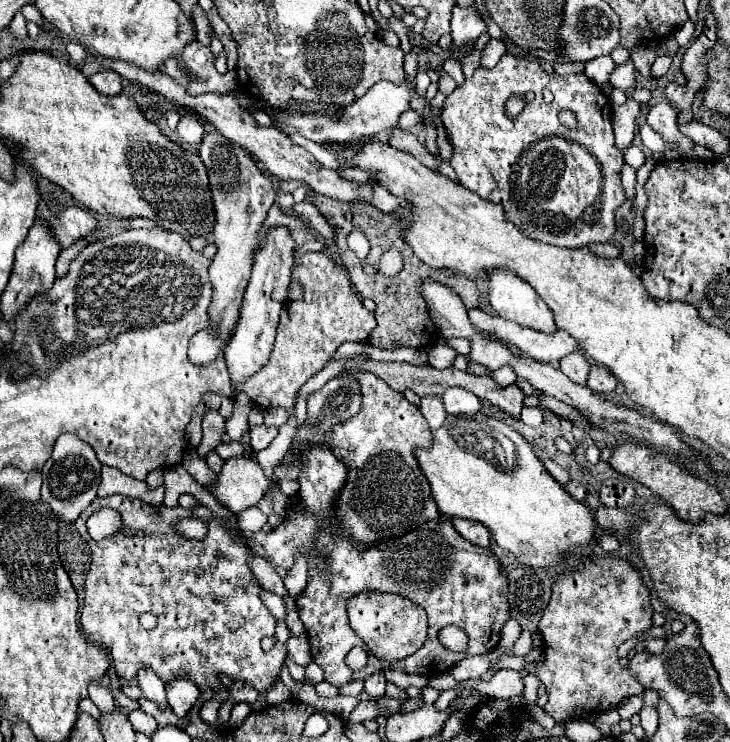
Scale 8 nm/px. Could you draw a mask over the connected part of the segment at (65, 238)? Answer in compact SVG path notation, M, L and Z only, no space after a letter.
M42 196L38 200L36 214L40 220L44 220L50 226L50 232L62 250L68 248L70 244L74 244L76 240L84 238L98 226L98 218L94 218L88 208L74 204L74 206L66 208L64 212L56 214L50 210L48 202Z

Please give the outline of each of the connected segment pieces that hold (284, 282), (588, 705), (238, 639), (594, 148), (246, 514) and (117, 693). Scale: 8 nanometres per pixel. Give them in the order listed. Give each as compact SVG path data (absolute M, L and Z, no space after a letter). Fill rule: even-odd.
M274 228L268 234L268 240L264 242L264 248L256 252L256 260L252 266L252 278L246 288L246 296L240 308L240 320L238 326L232 334L232 340L224 352L224 360L234 384L234 390L244 384L250 376L254 376L264 364L268 362L268 356L274 348L274 334L278 328L280 312L286 302L286 292L290 284L290 274L292 274L292 254L294 254L294 238L290 236L288 228Z
M584 560L578 570L562 576L566 578L554 582L550 604L538 624L544 640L542 660L526 666L544 682L550 696L544 710L556 722L568 722L582 712L600 714L616 708L624 698L644 692L630 668L620 664L616 650L622 642L642 636L652 626L654 612L638 570L626 560Z
M120 494L108 496L108 498L96 498L78 518L76 530L84 540L88 540L92 562L86 572L86 596L84 596L84 608L80 614L80 624L88 640L96 642L96 646L106 648L108 656L112 658L116 676L128 684L136 682L136 670L142 666L152 668L160 680L166 684L172 680L190 680L198 686L200 692L212 690L214 698L220 694L220 680L218 674L228 674L234 682L246 682L254 686L260 694L268 692L272 684L276 682L280 674L280 666L286 660L288 648L284 642L274 640L274 646L264 650L262 640L274 638L274 626L276 618L268 612L264 606L260 592L262 586L254 578L252 570L248 568L248 558L252 556L250 548L240 540L238 532L228 530L226 524L204 506L198 504L196 508L168 508L168 506L154 506L142 500L124 498ZM100 508L114 508L122 516L122 530L112 534L104 540L92 540L86 532L86 520L92 512ZM194 516L204 522L208 522L208 536L204 540L184 540L182 536L174 534L172 526L180 518ZM142 612L152 612L158 618L158 624L154 630L144 630L138 622Z
M504 54L494 68L476 68L474 76L458 86L444 102L442 122L454 148L452 168L456 170L458 182L468 190L478 192L480 198L492 200L506 210L506 218L520 226L526 236L566 248L580 248L592 242L608 242L616 226L612 220L614 210L624 204L624 188L620 184L620 170L624 156L614 142L612 132L612 106L598 84L590 82L584 74L558 76L548 74L540 62L528 62L512 54ZM512 96L534 96L518 118L508 118L505 102ZM560 106L568 106L576 112L580 128L568 130L558 122ZM546 136L562 136L566 140L582 144L590 154L596 156L600 166L600 194L580 216L564 216L564 212L544 212L540 200L524 200L526 188L516 178L518 156Z
M247 508L237 515L237 519L238 528L246 536L248 546L270 562L263 547L254 540L254 534L260 532L262 526L266 524L266 516L258 508Z
M112 687L111 693L120 708L138 708L138 702L128 698L128 696L121 692L119 687Z

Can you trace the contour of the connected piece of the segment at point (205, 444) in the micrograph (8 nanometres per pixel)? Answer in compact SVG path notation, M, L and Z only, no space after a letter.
M208 408L208 410L204 412L202 432L204 432L204 436L202 436L202 442L200 442L198 450L196 450L200 458L204 458L210 450L214 450L214 448L220 444L220 438L222 438L222 434L224 434L224 418L220 416L218 410Z

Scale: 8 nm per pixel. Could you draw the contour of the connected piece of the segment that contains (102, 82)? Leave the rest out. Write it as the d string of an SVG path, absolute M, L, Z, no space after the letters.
M112 70L96 72L96 74L92 74L88 80L90 80L92 86L94 86L100 94L104 94L104 96L116 96L116 94L120 94L120 90L122 90L122 78L120 78L116 72L112 72Z

